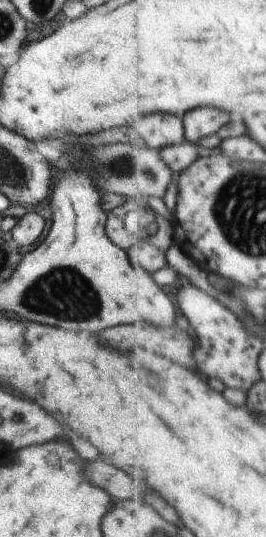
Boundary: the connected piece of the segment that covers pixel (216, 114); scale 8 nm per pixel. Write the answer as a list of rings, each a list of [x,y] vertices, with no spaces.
[[[198,107],[188,111],[184,117],[185,134],[188,141],[197,143],[201,137],[216,135],[217,131],[230,121],[230,115],[214,109],[214,107]]]

